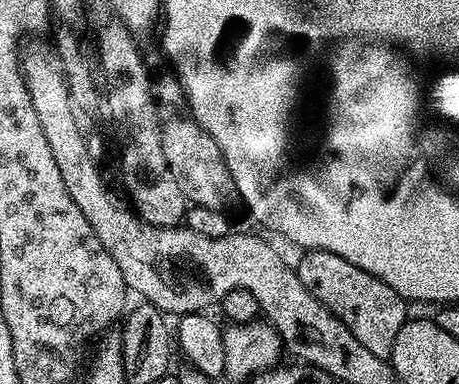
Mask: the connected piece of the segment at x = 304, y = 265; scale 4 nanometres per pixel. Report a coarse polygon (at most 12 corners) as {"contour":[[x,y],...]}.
{"contour":[[309,250],[301,284],[373,356],[390,359],[407,299],[333,252]]}

